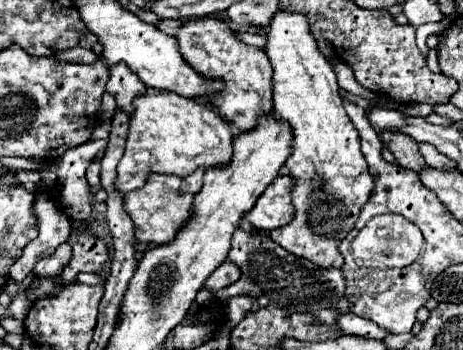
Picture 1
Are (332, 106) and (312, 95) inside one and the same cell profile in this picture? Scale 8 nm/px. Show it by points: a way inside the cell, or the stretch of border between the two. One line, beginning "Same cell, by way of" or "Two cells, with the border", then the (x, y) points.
Same cell, by way of (319, 104)

